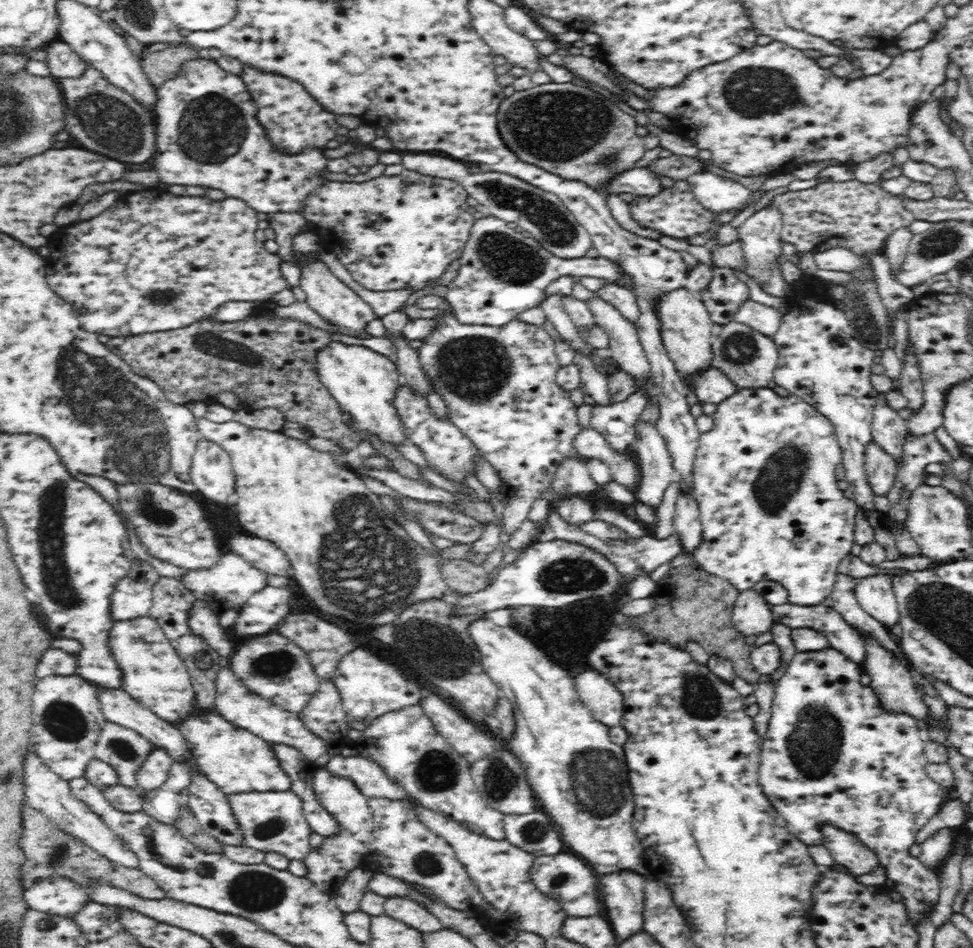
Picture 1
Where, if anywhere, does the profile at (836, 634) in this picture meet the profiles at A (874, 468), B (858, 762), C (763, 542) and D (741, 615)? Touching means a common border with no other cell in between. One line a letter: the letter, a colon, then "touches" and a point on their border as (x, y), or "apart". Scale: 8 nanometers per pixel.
A: apart
B: touches (845, 655)
C: touches (803, 604)
D: touches (771, 613)

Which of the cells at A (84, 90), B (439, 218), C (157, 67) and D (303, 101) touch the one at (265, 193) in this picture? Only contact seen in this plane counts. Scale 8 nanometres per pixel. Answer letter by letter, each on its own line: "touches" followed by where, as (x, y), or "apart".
A: touches (155, 135)
B: touches (309, 195)
C: touches (177, 72)
D: touches (264, 127)

